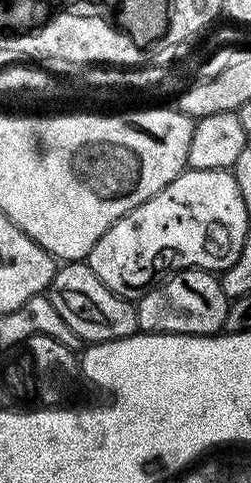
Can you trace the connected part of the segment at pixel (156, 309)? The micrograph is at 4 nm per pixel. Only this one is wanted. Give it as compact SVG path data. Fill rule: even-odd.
M197 269L176 271L137 299L138 331L148 335L217 335L228 317L229 304L217 274Z

